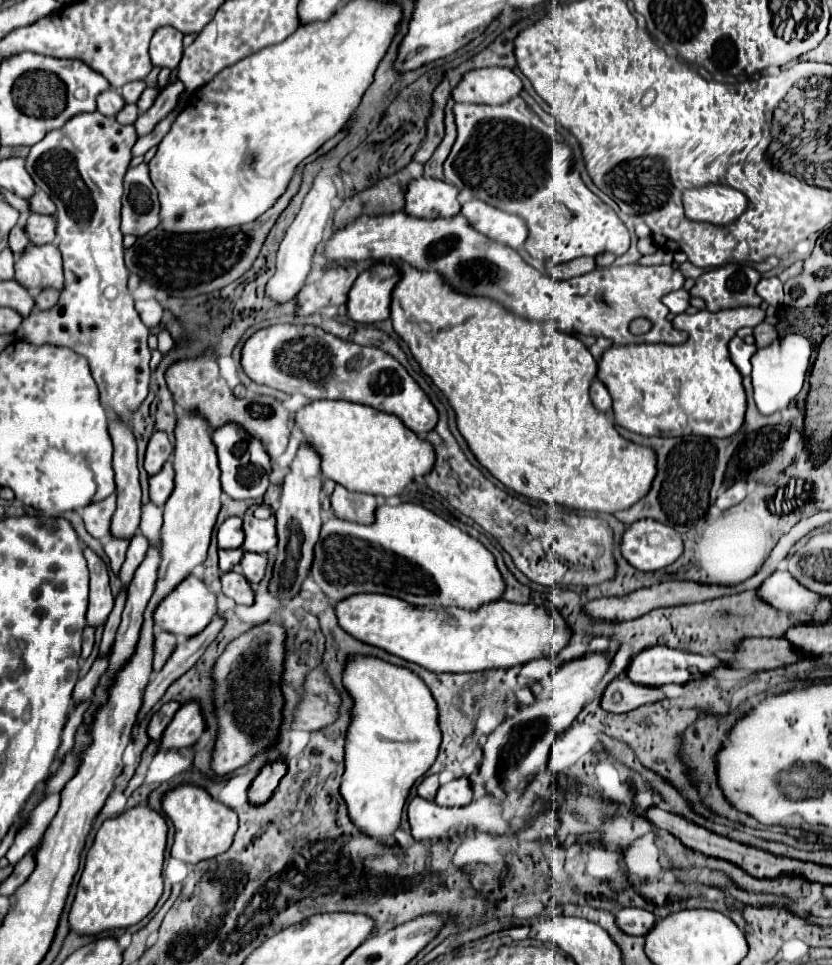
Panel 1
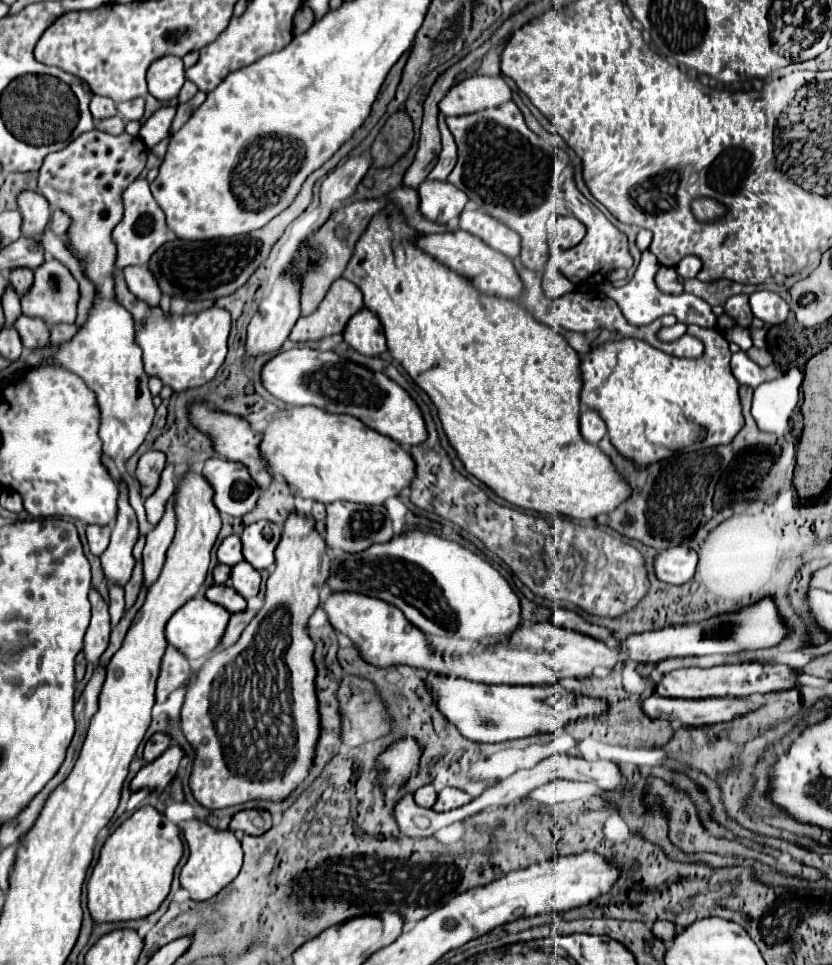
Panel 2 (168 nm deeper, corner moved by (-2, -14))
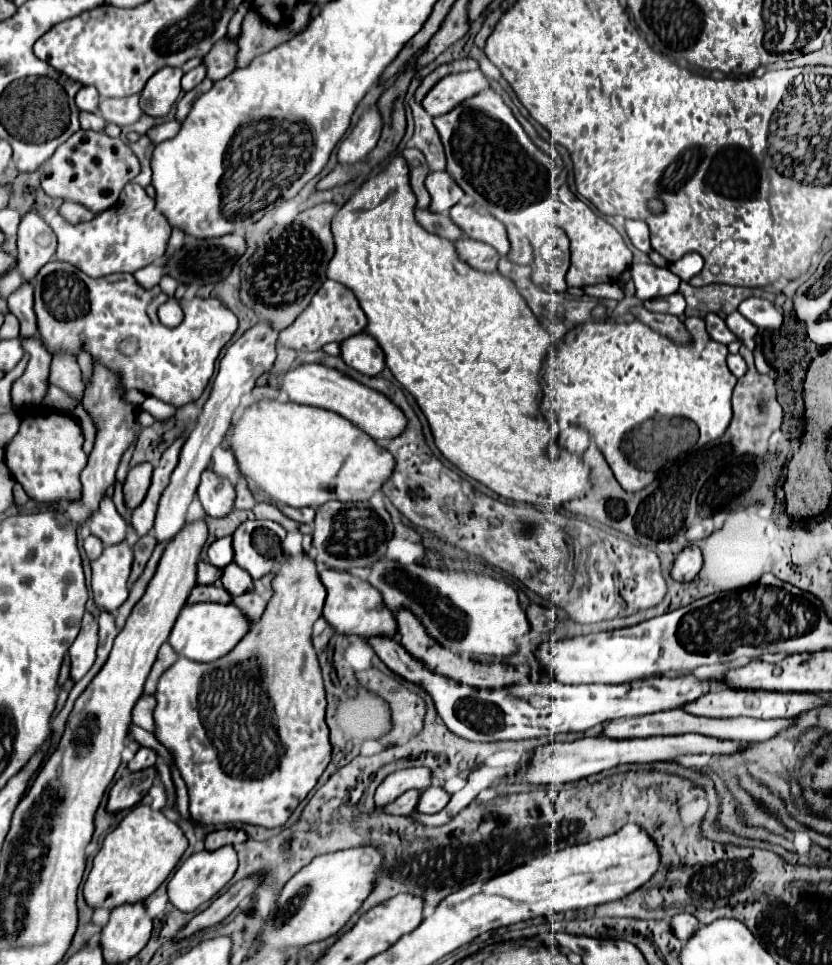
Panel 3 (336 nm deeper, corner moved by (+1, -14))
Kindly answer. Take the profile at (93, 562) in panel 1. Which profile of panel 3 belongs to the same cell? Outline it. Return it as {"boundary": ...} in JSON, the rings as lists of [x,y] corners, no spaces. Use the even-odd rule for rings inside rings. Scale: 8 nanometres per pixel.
{"boundary":[[[86,611],[84,619],[82,619],[82,631],[68,651],[72,657],[72,679],[76,679],[76,681],[88,673],[88,669],[92,667],[92,663],[96,659],[96,647],[98,647],[96,631],[98,631],[96,619],[92,613]]]}

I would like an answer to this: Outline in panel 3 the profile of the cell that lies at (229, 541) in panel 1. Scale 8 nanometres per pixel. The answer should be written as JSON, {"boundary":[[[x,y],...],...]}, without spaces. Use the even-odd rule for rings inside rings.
{"boundary":[[[222,537],[216,539],[210,547],[208,547],[208,559],[214,567],[224,569],[228,563],[232,563],[234,553],[232,553],[232,537]]]}

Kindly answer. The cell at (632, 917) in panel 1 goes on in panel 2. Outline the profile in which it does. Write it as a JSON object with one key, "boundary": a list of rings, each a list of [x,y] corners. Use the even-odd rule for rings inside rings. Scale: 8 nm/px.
{"boundary":[[[657,921],[657,923],[653,923],[651,931],[655,937],[663,939],[665,945],[671,945],[675,939],[675,923],[671,923],[671,921]]]}

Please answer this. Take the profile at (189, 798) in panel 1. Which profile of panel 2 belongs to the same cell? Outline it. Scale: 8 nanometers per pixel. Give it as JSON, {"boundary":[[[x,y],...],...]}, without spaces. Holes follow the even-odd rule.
{"boundary":[[[197,819],[183,821],[183,823],[179,823],[179,827],[183,829],[185,839],[189,843],[189,859],[179,875],[181,887],[191,893],[189,899],[207,901],[207,899],[215,897],[219,893],[219,889],[227,887],[239,875],[241,863],[243,863],[241,843],[235,839],[235,835],[231,831],[215,831],[213,827],[209,827],[203,821],[197,821]]]}

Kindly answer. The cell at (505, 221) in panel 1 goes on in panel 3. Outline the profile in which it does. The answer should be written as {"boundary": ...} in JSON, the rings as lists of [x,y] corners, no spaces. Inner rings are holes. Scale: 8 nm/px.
{"boundary":[[[460,203],[450,209],[450,217],[464,231],[466,237],[484,241],[484,243],[492,245],[500,255],[508,255],[508,251],[510,251],[508,235],[506,235],[504,225],[496,217],[482,215],[478,211],[474,211],[472,207],[464,207]]]}

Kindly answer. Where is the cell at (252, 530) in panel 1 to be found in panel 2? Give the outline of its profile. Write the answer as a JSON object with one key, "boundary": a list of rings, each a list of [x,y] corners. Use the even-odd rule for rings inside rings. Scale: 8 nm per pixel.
{"boundary":[[[257,521],[243,529],[241,545],[243,559],[257,571],[263,571],[275,563],[273,551],[281,539],[281,529],[271,521]]]}

